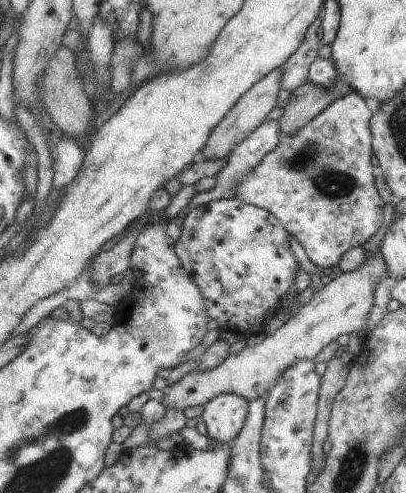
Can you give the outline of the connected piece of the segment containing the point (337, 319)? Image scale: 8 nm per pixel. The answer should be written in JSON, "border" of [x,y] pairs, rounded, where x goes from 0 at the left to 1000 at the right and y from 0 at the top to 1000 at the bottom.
{"border":[[[931,515],[914,525],[901,521],[887,544],[815,566],[759,617],[739,621],[707,655],[643,694],[569,718],[532,746],[483,746],[448,761],[438,773],[419,779],[419,791],[397,817],[424,830],[458,832],[468,824],[507,824],[557,797],[591,801],[616,815],[638,805],[658,807],[709,746],[729,742],[741,730],[773,730],[813,694],[833,692],[842,680],[887,675],[909,661],[924,580],[933,568],[951,564],[958,564],[958,548],[943,517]]]}

